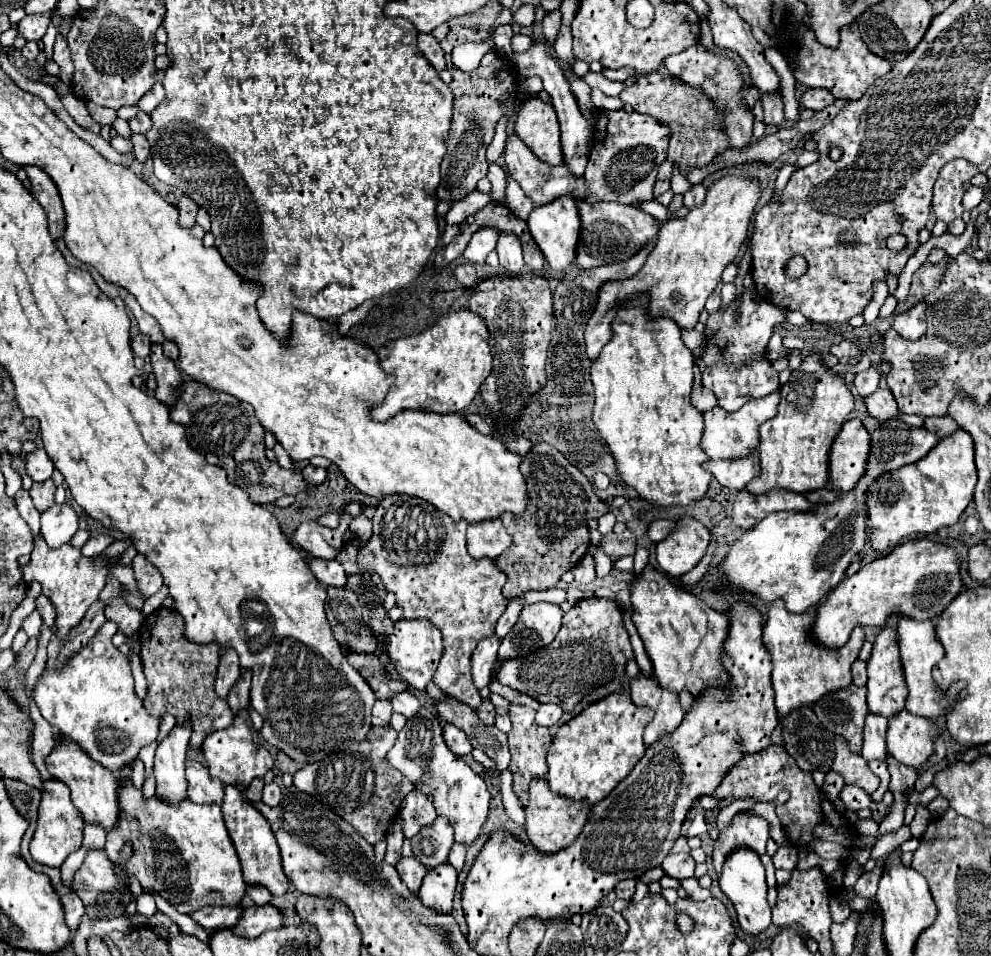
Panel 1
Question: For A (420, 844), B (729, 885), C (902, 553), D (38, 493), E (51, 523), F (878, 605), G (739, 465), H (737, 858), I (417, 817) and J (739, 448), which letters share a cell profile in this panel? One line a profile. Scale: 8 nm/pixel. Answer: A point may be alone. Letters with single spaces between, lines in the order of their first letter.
A
B H
C F
D
E
G
I
J

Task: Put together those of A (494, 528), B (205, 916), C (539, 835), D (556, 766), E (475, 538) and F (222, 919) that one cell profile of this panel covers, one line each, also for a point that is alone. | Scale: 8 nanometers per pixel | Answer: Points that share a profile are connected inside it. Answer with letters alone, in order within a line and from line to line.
A E
B F
C
D

